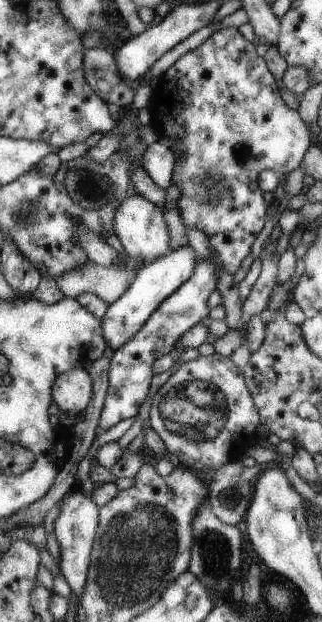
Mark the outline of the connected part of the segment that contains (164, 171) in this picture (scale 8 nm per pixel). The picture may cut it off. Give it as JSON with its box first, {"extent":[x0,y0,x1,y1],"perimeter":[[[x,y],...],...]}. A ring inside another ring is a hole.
{"extent":[141,141,174,190],"perimeter":[[[155,141],[146,147],[141,166],[153,178],[153,182],[165,190],[171,184],[171,173],[174,162],[174,151],[168,146]]]}

